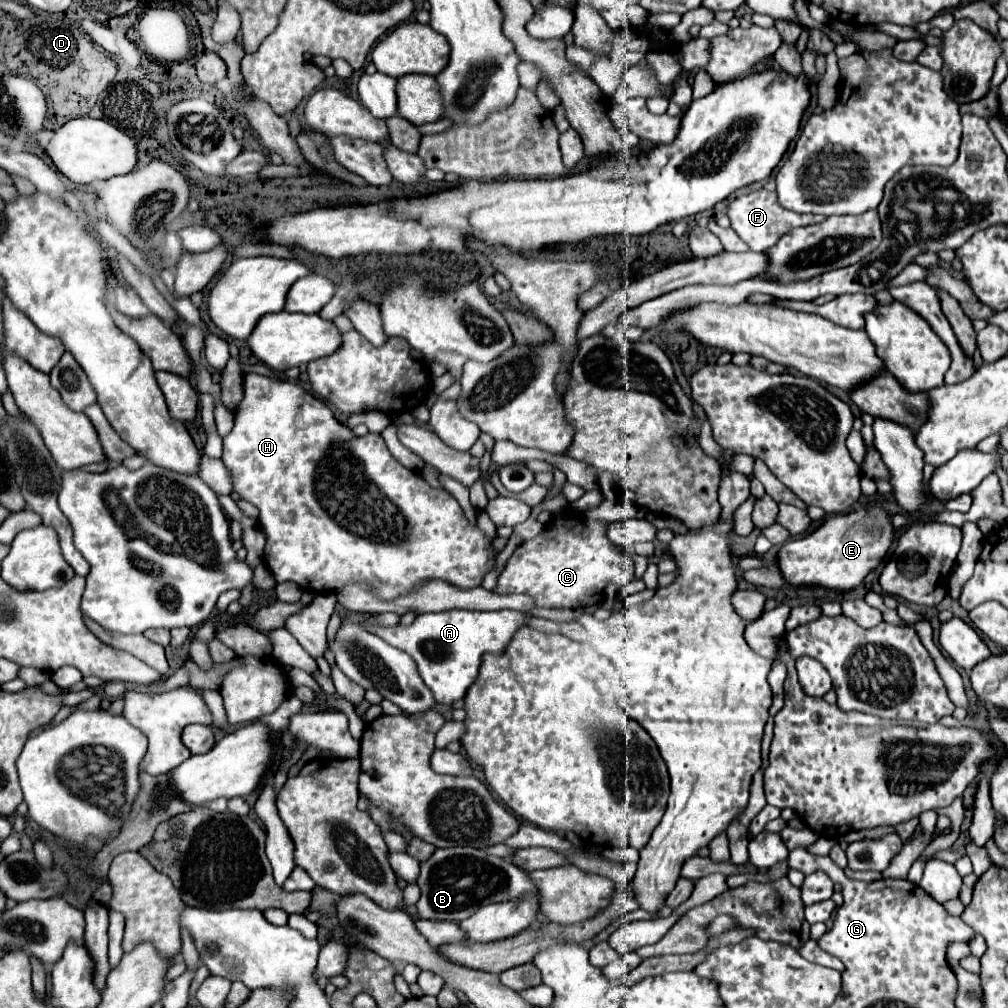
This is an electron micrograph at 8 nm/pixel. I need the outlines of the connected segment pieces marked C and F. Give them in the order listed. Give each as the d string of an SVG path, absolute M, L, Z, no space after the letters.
M580 518L580 524L584 524L584 534L578 534L562 522L556 530L552 520L534 540L522 542L508 560L494 590L500 594L528 594L536 600L536 606L554 610L586 608L588 598L590 606L602 604L602 592L606 600L608 586L622 590L634 580L634 562L606 538L608 522L588 522Z
M758 190L758 192L750 192L750 194L742 194L742 196L732 198L728 202L728 218L732 222L734 232L754 252L766 252L768 248L772 248L776 244L776 240L780 240L780 236L788 234L792 228L800 228L800 226L810 226L810 224L822 222L822 216L798 214L798 212L786 210L786 208L780 208L780 204L776 200L776 194L768 192L768 190Z

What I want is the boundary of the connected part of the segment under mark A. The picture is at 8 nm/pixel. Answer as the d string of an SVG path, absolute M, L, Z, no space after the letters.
M452 610L438 614L420 614L410 626L380 626L376 616L364 614L360 626L380 638L384 638L394 648L404 650L416 662L424 684L434 692L436 702L454 704L462 700L468 688L478 678L478 668L486 652L500 654L510 644L512 636L526 624L524 612L498 610L498 612L470 612Z

